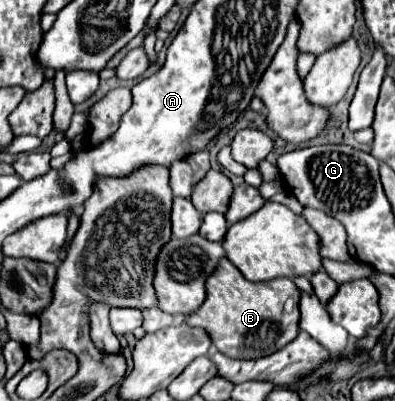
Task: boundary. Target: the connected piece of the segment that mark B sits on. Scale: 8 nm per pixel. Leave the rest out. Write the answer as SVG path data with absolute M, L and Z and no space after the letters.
M222 259L206 281L206 301L188 317L188 325L208 329L214 347L232 359L258 359L286 347L298 335L300 291L292 279L250 283L240 269Z

